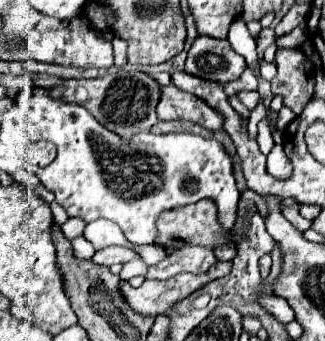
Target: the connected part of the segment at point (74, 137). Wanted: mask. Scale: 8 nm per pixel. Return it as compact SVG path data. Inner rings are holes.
M32 88L32 108L26 116L26 132L32 140L52 140L58 148L54 162L36 170L40 182L54 192L56 202L64 206L68 216L78 216L86 222L96 218L114 220L124 236L134 244L152 244L158 234L154 234L154 224L164 210L172 210L184 204L198 202L202 198L212 198L218 206L220 220L226 228L232 228L240 190L232 172L232 158L226 154L224 146L216 140L206 140L194 134L162 134L154 136L152 132L136 134L132 140L124 140L118 134L106 130L86 108L70 104L64 100L54 100L48 88Z

